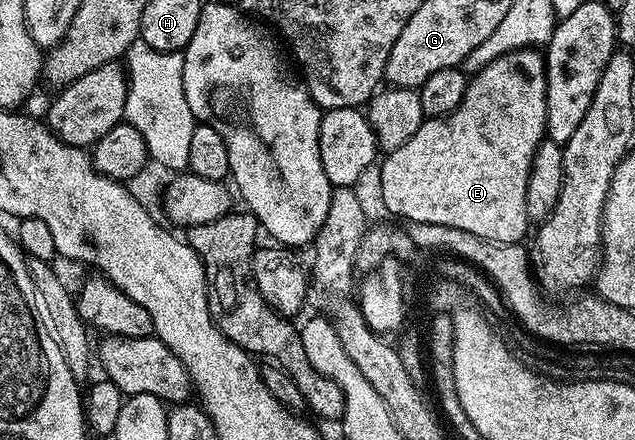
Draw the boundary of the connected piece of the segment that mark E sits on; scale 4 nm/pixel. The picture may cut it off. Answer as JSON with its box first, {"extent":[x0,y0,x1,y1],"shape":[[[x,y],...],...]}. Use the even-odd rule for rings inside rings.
{"extent":[380,48,547,245],"shape":[[[536,48],[532,49],[516,49],[511,51],[507,55],[503,55],[499,59],[495,59],[491,63],[487,63],[487,67],[476,70],[468,78],[465,86],[465,94],[463,99],[459,103],[459,107],[455,107],[455,111],[451,111],[446,117],[430,117],[424,121],[419,127],[419,131],[415,131],[415,135],[411,135],[411,139],[407,139],[407,143],[403,143],[403,147],[395,147],[395,151],[384,154],[383,160],[380,162],[381,165],[381,201],[385,204],[385,209],[389,213],[394,213],[397,217],[402,217],[405,221],[414,221],[418,227],[424,227],[426,225],[442,225],[448,229],[458,229],[464,233],[470,233],[471,235],[479,235],[479,239],[487,239],[488,241],[494,241],[495,243],[503,243],[504,245],[515,245],[524,242],[526,239],[525,232],[531,229],[531,222],[527,215],[527,175],[530,174],[531,159],[535,155],[535,151],[538,146],[541,145],[543,138],[546,136],[545,131],[545,116],[547,115],[547,99],[545,98],[545,59],[544,56]]]}

